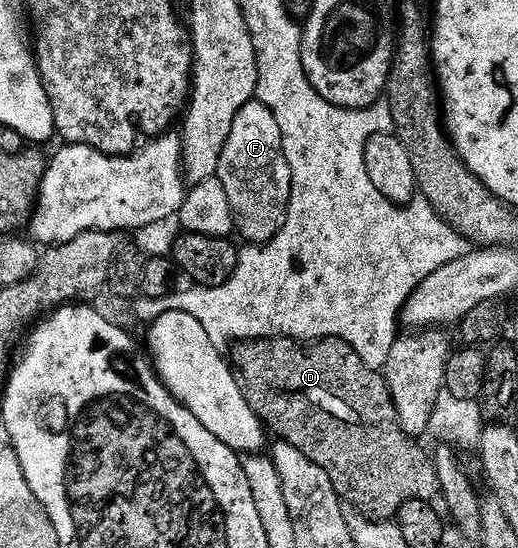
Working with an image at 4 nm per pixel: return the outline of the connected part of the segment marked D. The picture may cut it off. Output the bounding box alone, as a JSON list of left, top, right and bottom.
[232,337,437,520]

